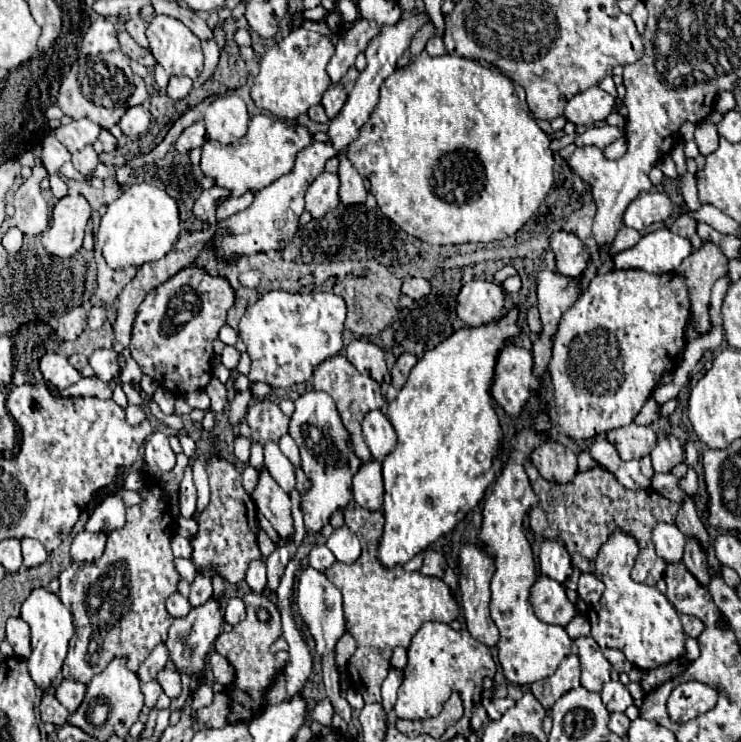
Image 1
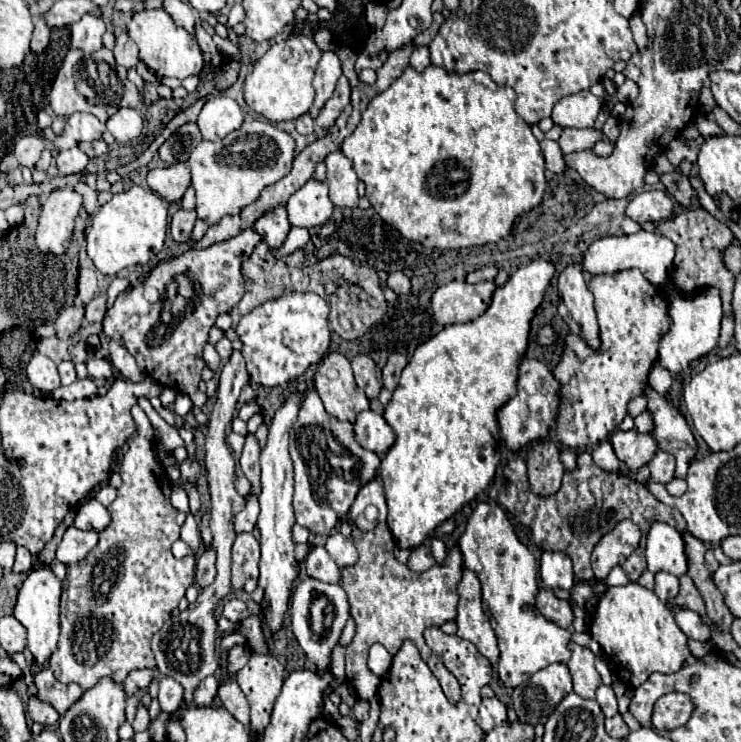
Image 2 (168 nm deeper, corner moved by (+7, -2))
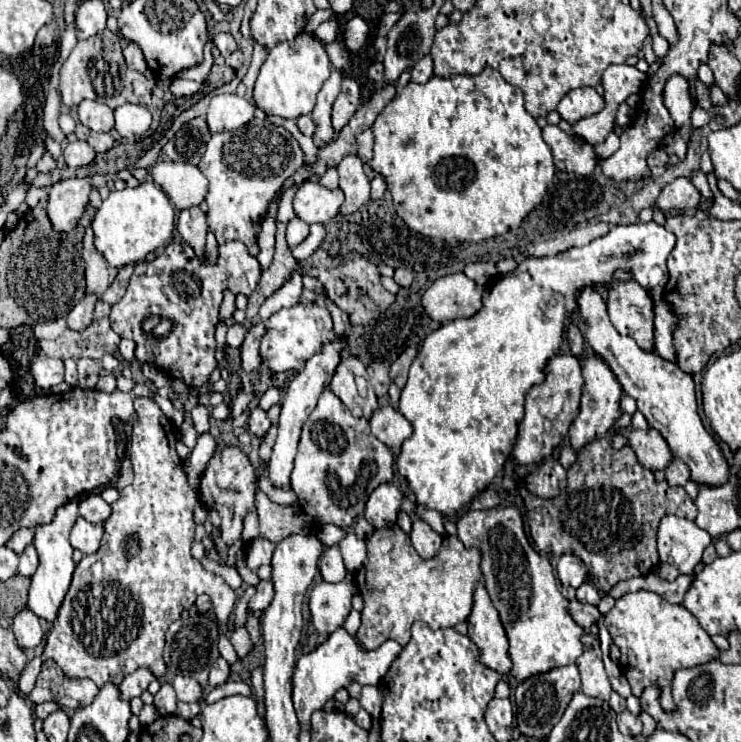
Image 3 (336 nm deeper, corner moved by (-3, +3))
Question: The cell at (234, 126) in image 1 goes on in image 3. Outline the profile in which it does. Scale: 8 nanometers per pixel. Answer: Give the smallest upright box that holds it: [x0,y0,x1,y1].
[208,94,254,134]

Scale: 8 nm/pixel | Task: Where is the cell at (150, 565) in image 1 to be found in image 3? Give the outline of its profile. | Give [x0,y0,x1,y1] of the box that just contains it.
[44,398,236,688]

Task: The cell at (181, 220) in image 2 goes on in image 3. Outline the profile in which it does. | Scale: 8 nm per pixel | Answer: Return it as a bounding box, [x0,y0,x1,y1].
[176,206,206,256]

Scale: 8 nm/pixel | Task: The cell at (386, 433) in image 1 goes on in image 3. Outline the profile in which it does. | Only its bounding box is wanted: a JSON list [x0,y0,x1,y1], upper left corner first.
[370,406,412,452]

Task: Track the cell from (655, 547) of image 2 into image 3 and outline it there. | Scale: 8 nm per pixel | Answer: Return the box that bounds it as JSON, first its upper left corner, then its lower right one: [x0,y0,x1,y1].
[658,516,712,574]

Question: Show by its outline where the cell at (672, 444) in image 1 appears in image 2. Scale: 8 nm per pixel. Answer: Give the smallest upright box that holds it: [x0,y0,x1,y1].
[648,451,674,485]

